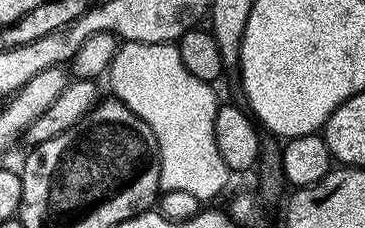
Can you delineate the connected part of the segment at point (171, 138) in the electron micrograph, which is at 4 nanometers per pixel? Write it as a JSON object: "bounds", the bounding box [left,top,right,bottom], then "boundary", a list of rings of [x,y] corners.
{"bounds":[109,43,231,200],"boundary":[[[122,43],[109,65],[112,95],[143,118],[156,136],[161,154],[160,189],[185,192],[199,200],[220,194],[231,173],[215,145],[215,114],[219,99],[208,81],[195,78],[179,58],[176,45]]]}

